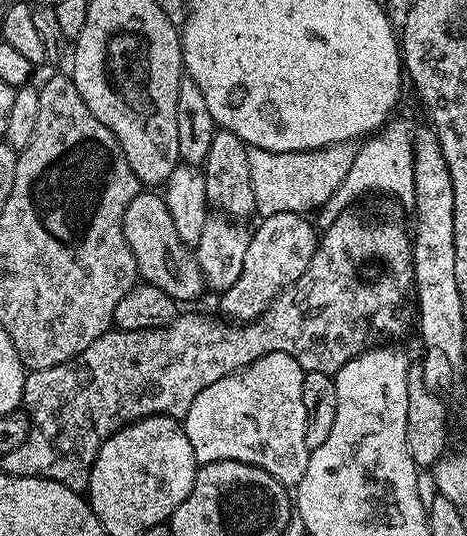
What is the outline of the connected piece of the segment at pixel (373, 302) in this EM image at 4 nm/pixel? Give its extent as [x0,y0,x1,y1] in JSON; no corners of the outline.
[117,212,415,420]

